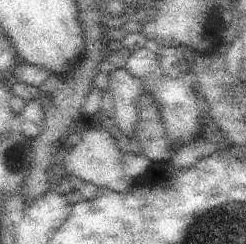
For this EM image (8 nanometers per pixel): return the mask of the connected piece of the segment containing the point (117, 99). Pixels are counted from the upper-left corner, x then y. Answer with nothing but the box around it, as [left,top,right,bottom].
[108,68,143,139]

